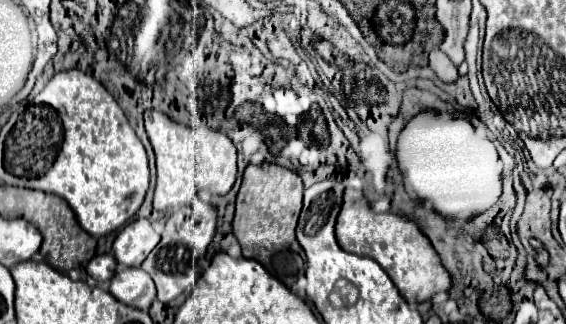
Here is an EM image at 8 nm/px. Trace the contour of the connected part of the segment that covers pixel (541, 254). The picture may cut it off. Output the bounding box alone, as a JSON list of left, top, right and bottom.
[530,238,550,268]

